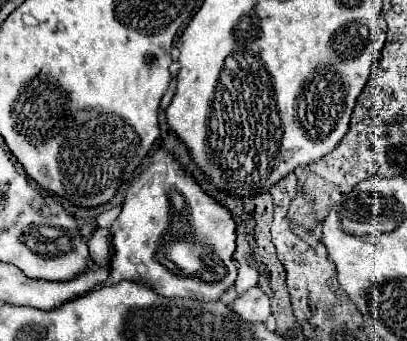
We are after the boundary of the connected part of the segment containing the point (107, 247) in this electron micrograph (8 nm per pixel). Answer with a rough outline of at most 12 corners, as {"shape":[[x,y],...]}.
{"shape":[[97,228],[87,242],[91,260],[99,266],[109,264],[111,236]]}

